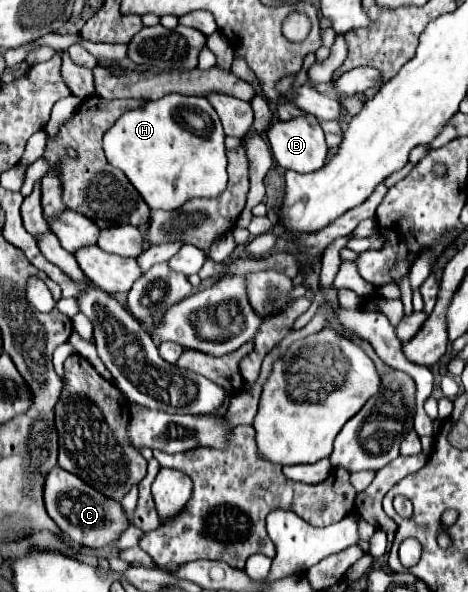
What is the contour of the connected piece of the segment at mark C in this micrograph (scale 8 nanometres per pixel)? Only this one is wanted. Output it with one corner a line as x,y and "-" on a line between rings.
55,465
53,471
49,471
49,475
45,477
43,499
45,499
45,509
47,509
49,517
55,521
55,525
73,543
79,543
79,545
101,549
101,547
113,543
129,527
129,519
125,517
125,513
117,501
103,497
93,487
83,483
77,475
61,469
59,465

